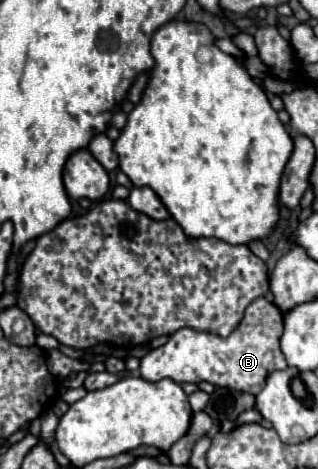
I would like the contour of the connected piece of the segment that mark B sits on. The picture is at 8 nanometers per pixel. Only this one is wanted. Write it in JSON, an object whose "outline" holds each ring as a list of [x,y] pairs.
{"outline":[[[257,298],[247,306],[241,324],[231,336],[221,338],[209,332],[181,328],[169,336],[167,344],[153,348],[141,358],[139,374],[147,382],[171,378],[179,384],[183,382],[199,384],[205,380],[221,388],[259,394],[263,388],[263,380],[269,372],[287,368],[285,356],[279,348],[281,334],[283,334],[283,314],[275,304],[267,302],[265,298]]]}

